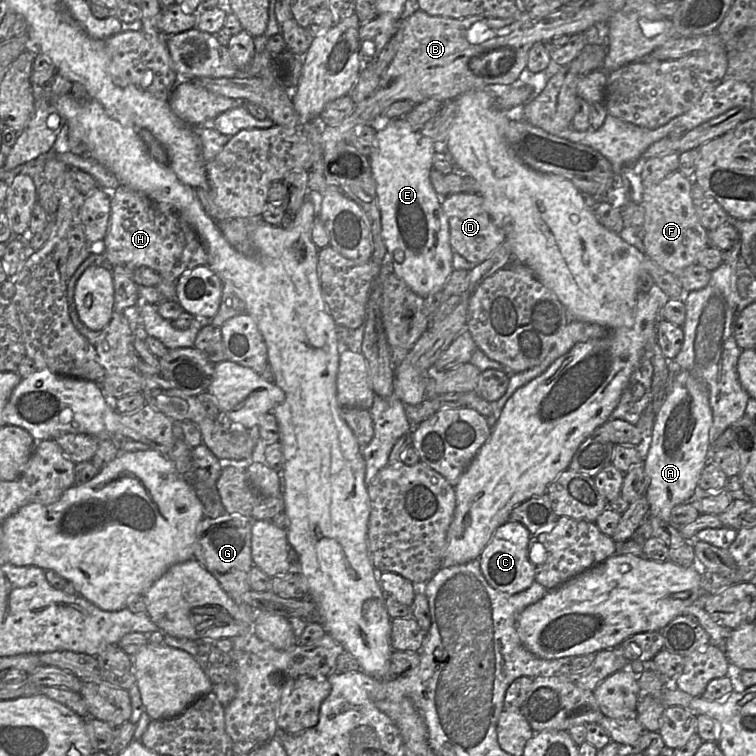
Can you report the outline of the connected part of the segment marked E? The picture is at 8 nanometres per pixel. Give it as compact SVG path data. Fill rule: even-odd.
M397 118L377 131L375 146L368 157L376 182L382 237L394 272L423 298L442 291L454 270L449 222L442 209L442 198L430 180L435 153L433 139L414 130L404 118Z

